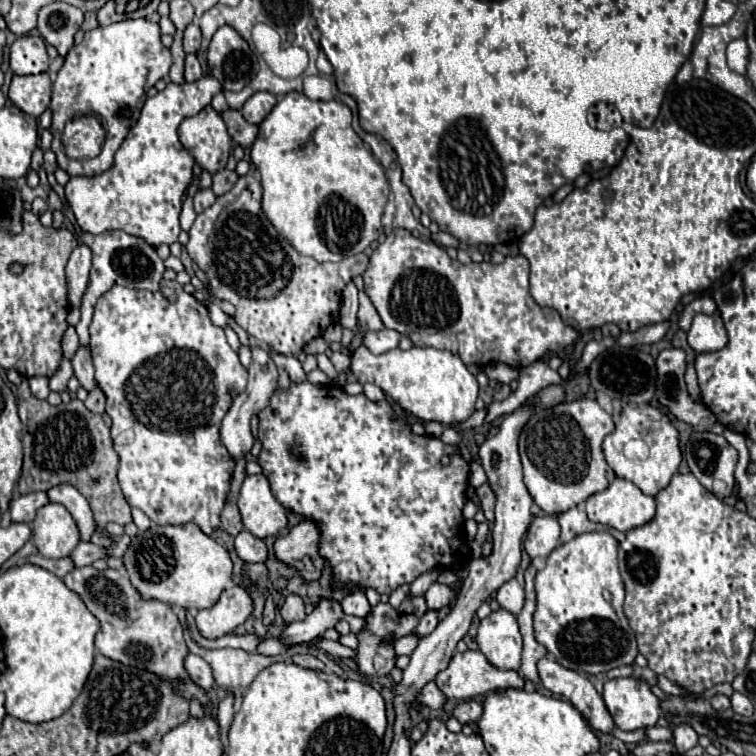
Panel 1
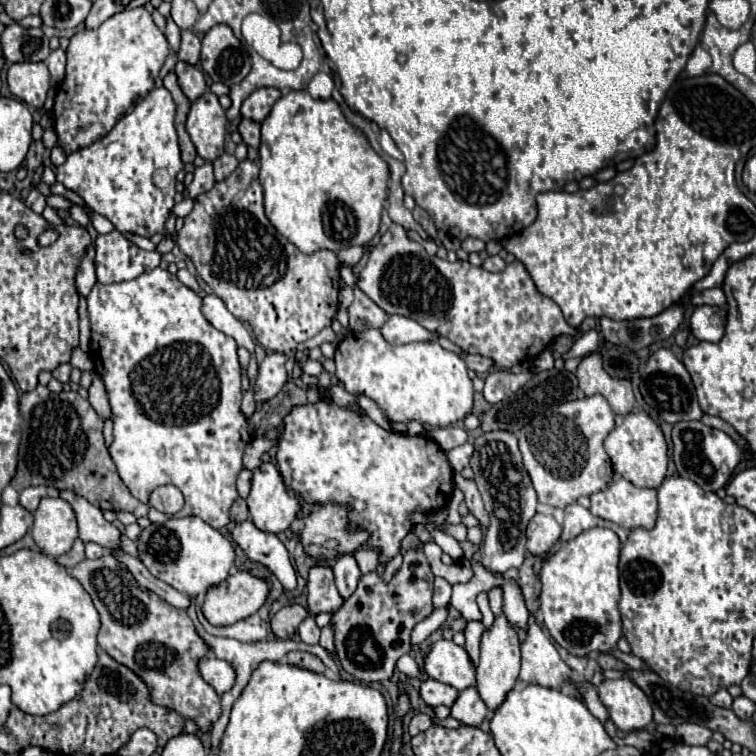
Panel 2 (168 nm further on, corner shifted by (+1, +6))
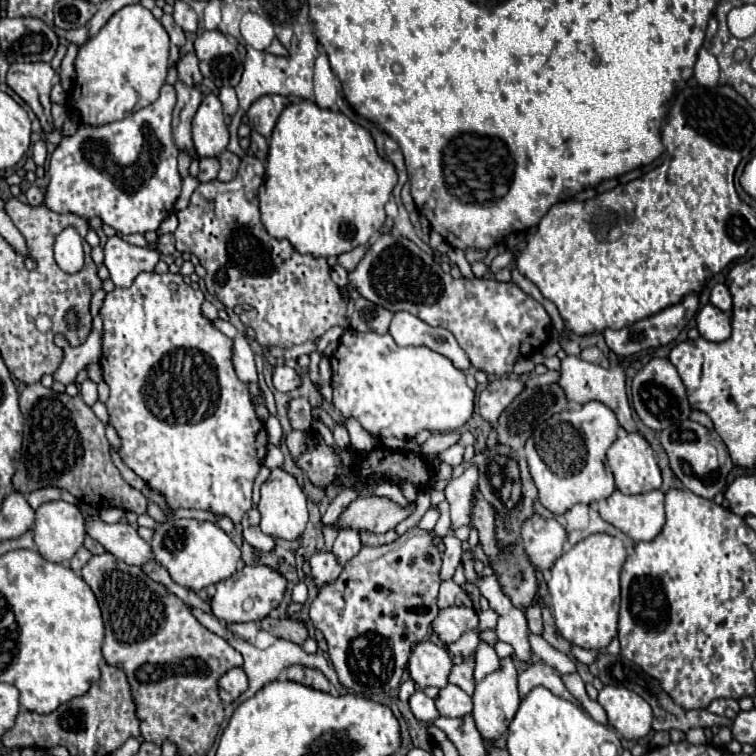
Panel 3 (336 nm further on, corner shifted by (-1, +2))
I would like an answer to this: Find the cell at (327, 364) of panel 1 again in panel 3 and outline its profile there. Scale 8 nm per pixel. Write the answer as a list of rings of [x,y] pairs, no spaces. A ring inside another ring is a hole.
[[[355,417],[345,419],[345,427],[351,435],[351,451],[369,451],[373,445],[377,445],[377,437],[371,435]]]

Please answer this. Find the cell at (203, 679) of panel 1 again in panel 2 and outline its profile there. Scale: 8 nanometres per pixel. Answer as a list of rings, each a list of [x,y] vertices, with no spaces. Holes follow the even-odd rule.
[[[217,657],[203,659],[199,663],[199,671],[201,671],[203,679],[217,691],[217,695],[227,693],[233,687],[233,679],[237,677],[233,667],[229,667],[229,663],[225,663],[223,659],[217,659]]]

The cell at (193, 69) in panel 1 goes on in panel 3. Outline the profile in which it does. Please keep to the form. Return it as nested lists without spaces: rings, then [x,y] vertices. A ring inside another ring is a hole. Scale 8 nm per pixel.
[[[183,81],[175,83],[175,91],[177,91],[177,105],[173,111],[173,139],[179,149],[187,149],[191,157],[197,157],[191,143],[191,119],[203,101],[203,91],[201,85],[189,87]]]

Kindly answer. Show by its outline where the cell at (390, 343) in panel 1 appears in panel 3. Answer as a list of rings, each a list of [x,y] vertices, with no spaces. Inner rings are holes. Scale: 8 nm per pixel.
[[[399,311],[393,315],[389,333],[397,345],[425,345],[425,347],[449,357],[455,363],[455,367],[459,367],[463,371],[471,369],[471,361],[469,361],[467,353],[459,347],[459,343],[451,335],[451,331],[447,331],[443,327],[431,327],[407,311]]]

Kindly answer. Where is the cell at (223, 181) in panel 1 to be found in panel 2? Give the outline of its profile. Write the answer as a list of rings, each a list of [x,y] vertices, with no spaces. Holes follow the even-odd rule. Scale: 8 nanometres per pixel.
[[[223,153],[221,157],[217,157],[217,159],[213,161],[213,167],[215,167],[215,179],[221,181],[221,179],[229,177],[229,175],[235,171],[237,163],[239,163],[239,161],[237,161],[231,153]]]

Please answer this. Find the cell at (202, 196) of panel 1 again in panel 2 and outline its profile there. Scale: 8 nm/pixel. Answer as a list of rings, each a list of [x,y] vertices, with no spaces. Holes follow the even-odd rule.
[[[207,161],[205,165],[201,165],[201,167],[195,169],[195,173],[193,173],[193,181],[191,181],[191,185],[187,187],[187,193],[189,193],[191,199],[195,199],[199,193],[209,191],[213,185],[215,185],[213,165]]]

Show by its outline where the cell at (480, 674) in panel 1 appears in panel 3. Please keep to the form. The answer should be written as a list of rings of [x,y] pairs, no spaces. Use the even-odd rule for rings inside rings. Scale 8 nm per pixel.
[[[421,641],[409,657],[409,673],[419,689],[423,687],[445,687],[449,673],[453,669],[453,659],[443,645],[431,641]]]

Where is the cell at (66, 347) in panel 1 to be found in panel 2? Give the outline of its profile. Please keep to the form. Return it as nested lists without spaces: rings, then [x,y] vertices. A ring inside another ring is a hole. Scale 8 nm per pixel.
[[[79,347],[73,351],[73,355],[71,355],[71,361],[69,361],[73,367],[77,367],[77,369],[81,369],[81,371],[93,371],[93,363],[91,363],[91,359],[89,359],[89,355],[87,353],[83,353]]]

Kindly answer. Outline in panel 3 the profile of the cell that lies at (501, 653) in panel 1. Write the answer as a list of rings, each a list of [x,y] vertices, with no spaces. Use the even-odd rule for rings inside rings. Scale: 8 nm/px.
[[[505,657],[501,659],[499,663],[499,669],[485,675],[477,687],[475,687],[475,693],[473,693],[473,717],[475,717],[475,723],[479,727],[479,733],[483,735],[483,739],[487,743],[495,741],[499,735],[503,735],[519,707],[519,691],[517,691],[517,669],[515,669],[515,663],[513,663],[513,657]]]

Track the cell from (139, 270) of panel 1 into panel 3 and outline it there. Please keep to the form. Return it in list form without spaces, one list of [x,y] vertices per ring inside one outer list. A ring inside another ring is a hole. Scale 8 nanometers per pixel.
[[[109,237],[105,243],[105,267],[117,287],[129,287],[143,271],[153,271],[159,253],[155,249],[141,249],[129,245],[121,237]]]

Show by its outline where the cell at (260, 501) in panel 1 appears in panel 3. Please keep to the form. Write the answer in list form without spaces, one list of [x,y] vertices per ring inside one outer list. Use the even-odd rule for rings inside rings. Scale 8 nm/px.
[[[271,469],[269,479],[261,487],[261,499],[259,499],[257,509],[261,513],[261,523],[259,523],[261,531],[275,537],[275,539],[293,541],[305,531],[305,525],[307,525],[307,499],[305,499],[305,493],[297,485],[295,477],[291,477],[283,469]]]

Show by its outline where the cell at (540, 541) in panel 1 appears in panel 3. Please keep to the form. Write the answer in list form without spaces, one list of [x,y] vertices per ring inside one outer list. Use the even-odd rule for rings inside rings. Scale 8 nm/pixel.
[[[535,513],[523,523],[521,537],[531,563],[541,571],[547,571],[553,561],[561,557],[567,533],[555,519],[543,519]]]

